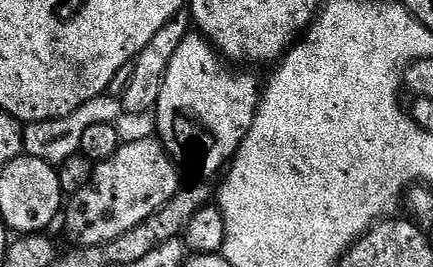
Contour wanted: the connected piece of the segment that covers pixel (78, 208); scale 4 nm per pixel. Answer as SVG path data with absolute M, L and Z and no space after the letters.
M138 138L135 142L119 145L116 156L95 165L94 176L88 188L73 195L64 214L66 226L79 247L103 246L106 242L124 236L157 210L162 210L177 196L179 167L167 154L161 142L150 138Z

